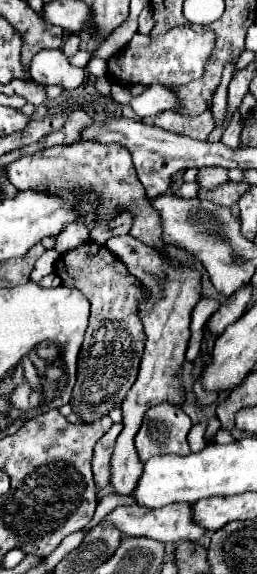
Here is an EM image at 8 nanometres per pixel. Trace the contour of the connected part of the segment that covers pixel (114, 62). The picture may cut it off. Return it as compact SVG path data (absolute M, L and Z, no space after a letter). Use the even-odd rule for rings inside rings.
M176 26L158 38L134 34L134 38L108 60L108 76L112 76L114 82L120 82L124 86L134 84L180 86L202 78L202 74L206 72L206 62L212 56L212 52L214 52L212 30L196 32L190 26Z

